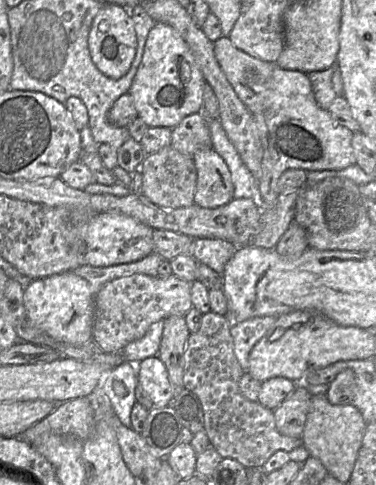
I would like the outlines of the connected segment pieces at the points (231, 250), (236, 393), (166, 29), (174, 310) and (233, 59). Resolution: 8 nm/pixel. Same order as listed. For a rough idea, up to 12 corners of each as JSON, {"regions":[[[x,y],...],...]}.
{"regions":[[[194,239],[190,255],[219,274],[238,247]],[[228,318],[189,335],[184,388],[222,458],[261,468],[303,446],[242,396]],[[156,22],[129,89],[149,127],[203,115],[202,71]],[[132,274],[95,294],[92,341],[121,353],[185,316],[190,282]],[[213,42],[215,57],[251,113],[263,111],[263,92],[276,63]]]}

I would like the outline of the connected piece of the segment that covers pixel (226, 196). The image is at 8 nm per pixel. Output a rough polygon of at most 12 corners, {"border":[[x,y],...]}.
{"border":[[196,151],[195,204],[215,208],[234,198],[224,159]]}

